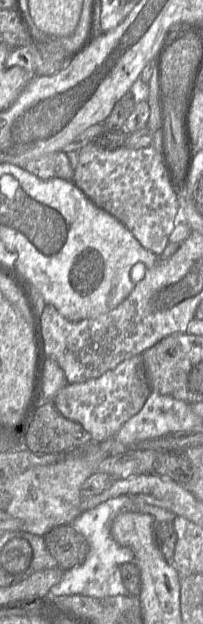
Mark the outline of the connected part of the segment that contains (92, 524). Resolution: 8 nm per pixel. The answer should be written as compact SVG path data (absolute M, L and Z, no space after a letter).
M136 497L112 498L93 509L82 512L71 525L89 541L91 545L90 555L82 565L65 570L61 581L49 590L48 594L51 595L51 599L64 595L84 595L96 598L129 595L129 592L122 583L120 566L124 563L135 562L135 554L131 549L118 544L111 536L112 522L122 512L149 514L155 519L155 522L172 522L176 517L172 512L149 505Z

